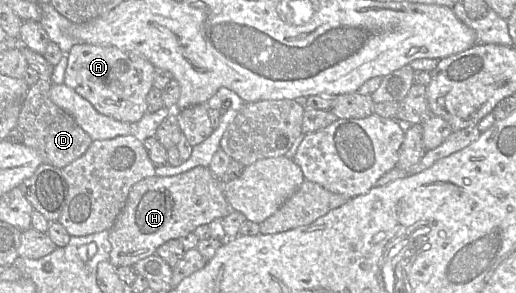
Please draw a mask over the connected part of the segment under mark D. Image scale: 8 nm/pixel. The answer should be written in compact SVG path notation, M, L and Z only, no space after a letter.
M40 79L29 88L20 110L17 128L23 135L23 143L34 149L41 156L43 163L62 169L81 157L93 140L71 114L51 100L51 86L51 80Z

